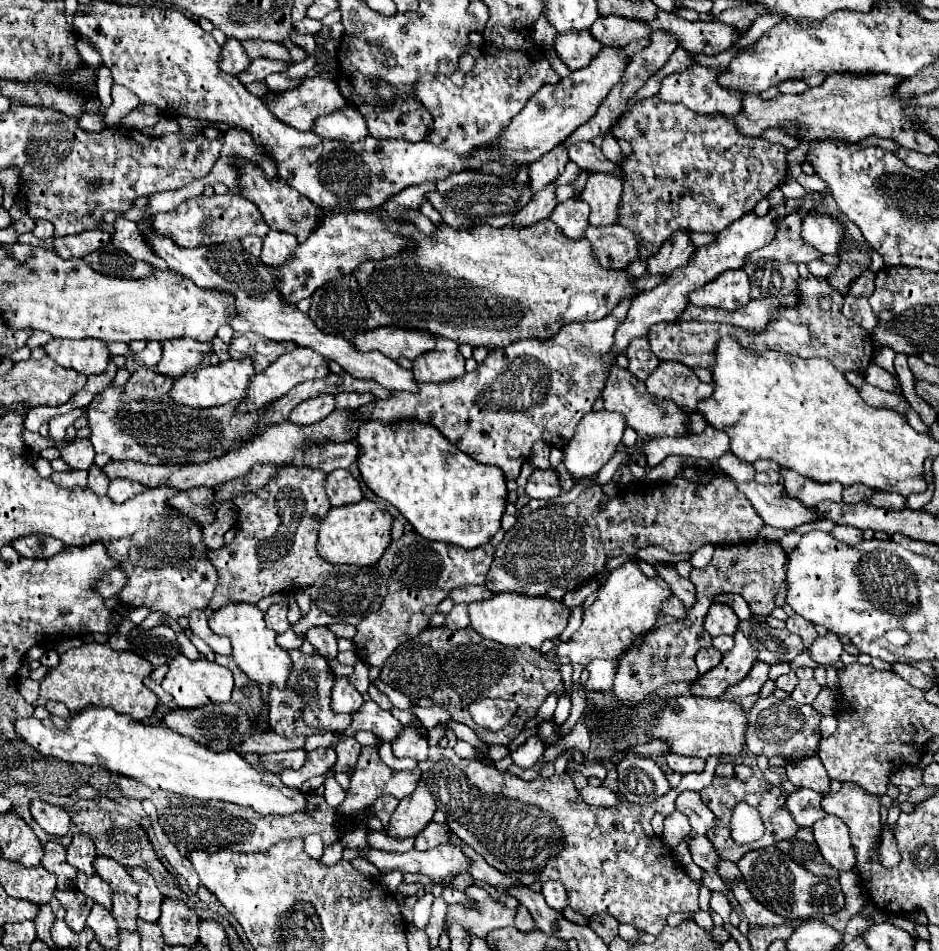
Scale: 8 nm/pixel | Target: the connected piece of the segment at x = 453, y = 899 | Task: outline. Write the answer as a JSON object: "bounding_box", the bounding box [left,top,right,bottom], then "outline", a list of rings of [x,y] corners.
{"bounding_box":[441,888,476,908],"outline":[[[446,888],[441,897],[448,903],[448,904],[462,904],[467,908],[474,908],[476,907],[475,902],[468,898],[464,892],[453,890],[450,888]]]}

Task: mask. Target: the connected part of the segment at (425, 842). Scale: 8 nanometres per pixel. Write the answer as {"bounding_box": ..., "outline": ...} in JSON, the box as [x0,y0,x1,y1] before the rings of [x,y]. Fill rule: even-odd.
{"bounding_box":[414,822,450,850],"outline":[[[430,822],[416,838],[416,844],[414,848],[416,850],[428,850],[428,848],[434,848],[434,846],[440,846],[440,844],[446,844],[450,842],[450,828],[448,824],[440,824],[440,822]]]}

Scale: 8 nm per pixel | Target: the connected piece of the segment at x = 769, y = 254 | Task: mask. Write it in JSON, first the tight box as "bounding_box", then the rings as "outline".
{"bounding_box":[746,214,820,262],"outline":[[[788,214],[780,220],[776,220],[776,236],[770,244],[764,248],[752,252],[746,256],[746,262],[758,262],[758,260],[778,260],[778,262],[812,262],[820,254],[814,248],[808,248],[800,240],[800,214]]]}

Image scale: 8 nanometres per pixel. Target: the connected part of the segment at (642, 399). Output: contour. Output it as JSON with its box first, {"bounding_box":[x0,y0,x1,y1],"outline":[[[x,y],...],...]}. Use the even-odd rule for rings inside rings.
{"bounding_box":[602,364,688,438],"outline":[[[618,364],[608,366],[608,380],[602,390],[602,398],[604,398],[604,408],[610,412],[624,414],[628,426],[632,426],[640,434],[640,438],[646,438],[646,436],[652,436],[652,438],[684,436],[686,434],[684,424],[688,420],[688,414],[678,410],[676,404],[670,404],[670,400],[654,400],[646,392],[644,382],[636,380],[636,376],[632,376],[630,370],[620,368]]]}

